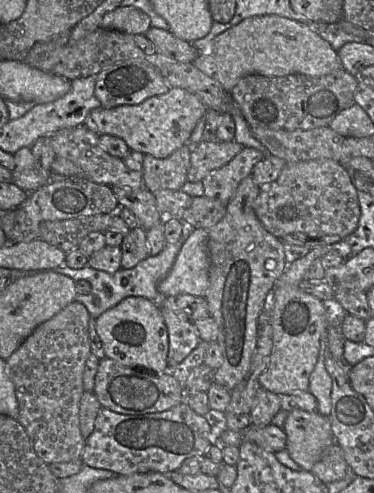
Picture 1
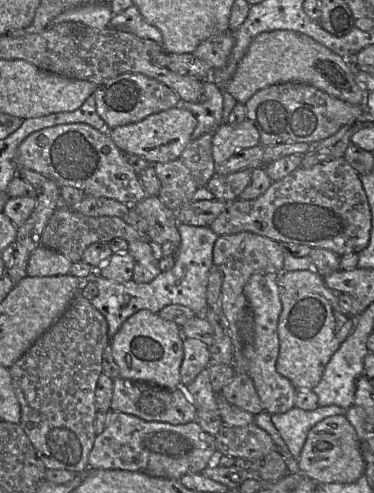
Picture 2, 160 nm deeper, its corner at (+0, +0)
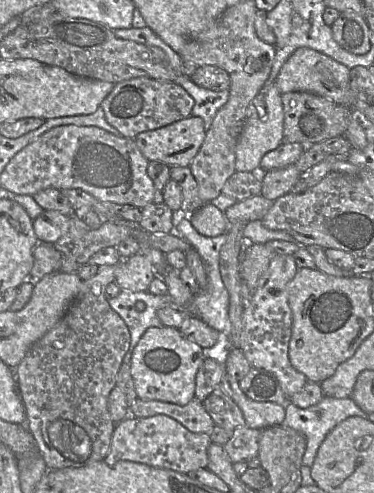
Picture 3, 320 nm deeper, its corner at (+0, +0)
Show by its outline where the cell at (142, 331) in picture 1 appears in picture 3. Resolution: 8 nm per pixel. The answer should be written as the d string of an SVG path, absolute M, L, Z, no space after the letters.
M150 327L135 346L130 361L130 373L135 392L141 400L156 400L179 406L195 398L195 377L207 351L182 336L174 327Z

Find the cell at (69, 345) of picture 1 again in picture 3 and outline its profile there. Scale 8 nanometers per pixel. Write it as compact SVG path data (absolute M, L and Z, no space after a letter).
M117 265L100 266L95 276L83 281L77 297L73 300L61 320L32 345L19 365L15 369L12 369L14 370L18 392L24 405L28 431L34 438L48 470L79 468L94 462L100 462L105 459L110 450L111 437L116 424L110 419L107 410L107 400L110 392L116 386L117 373L130 346L130 332L126 324L121 317L111 309L105 297L107 286L115 281L116 270Z

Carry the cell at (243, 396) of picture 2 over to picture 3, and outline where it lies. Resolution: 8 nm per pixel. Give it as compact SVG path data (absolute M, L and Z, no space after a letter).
M251 368L239 381L243 393L257 402L272 402L285 407L289 399L281 389L276 376L264 369Z

